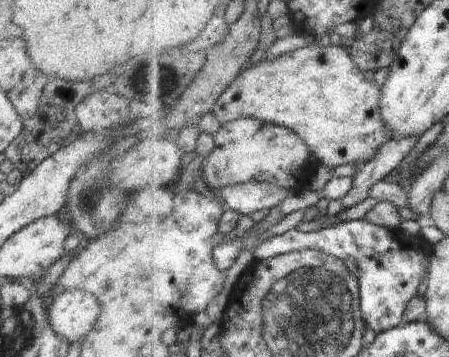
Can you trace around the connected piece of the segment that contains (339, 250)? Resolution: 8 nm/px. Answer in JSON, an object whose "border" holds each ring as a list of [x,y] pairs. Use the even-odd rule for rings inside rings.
{"border":[[[356,219],[343,223],[336,222],[329,228],[313,231],[312,233],[292,229],[283,234],[272,236],[267,240],[264,240],[255,248],[253,253],[259,259],[269,259],[281,254],[289,254],[289,252],[315,247],[346,260],[354,258],[359,264],[361,270],[360,282],[362,284],[363,316],[366,319],[368,326],[378,335],[405,324],[406,312],[410,302],[414,300],[417,294],[419,294],[421,282],[423,282],[423,278],[427,276],[427,272],[429,272],[431,266],[432,245],[427,240],[422,236],[409,235],[400,227],[385,228],[385,226],[377,226],[377,224],[368,222],[365,219]]]}

